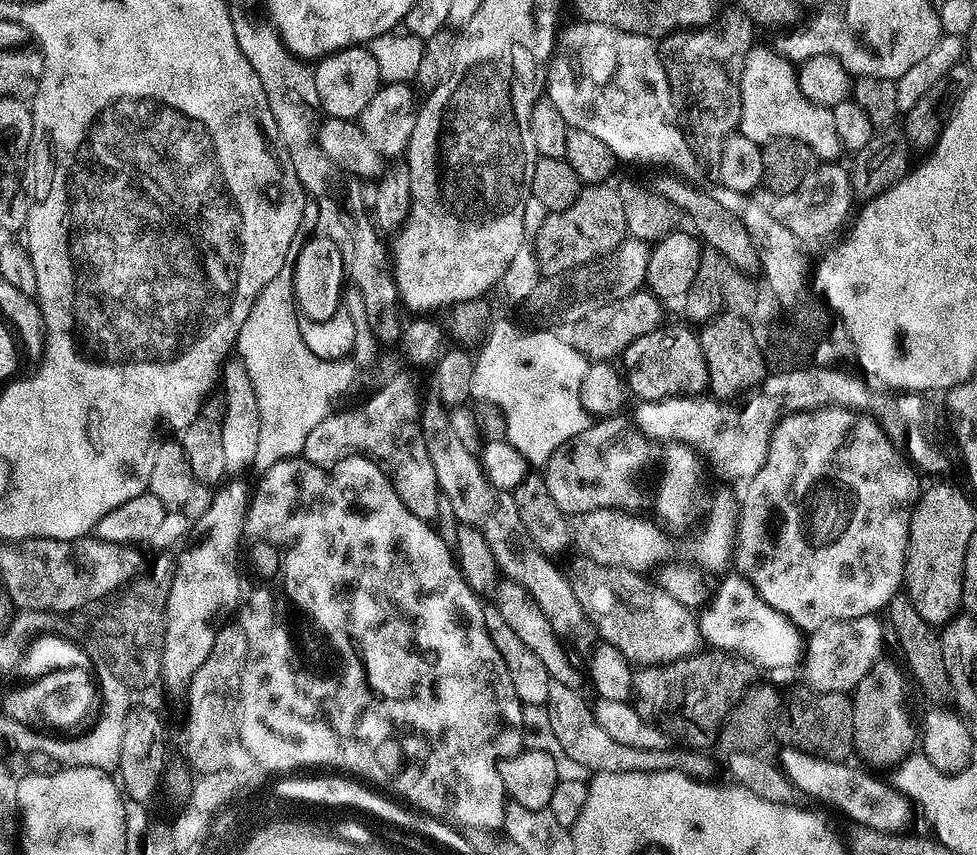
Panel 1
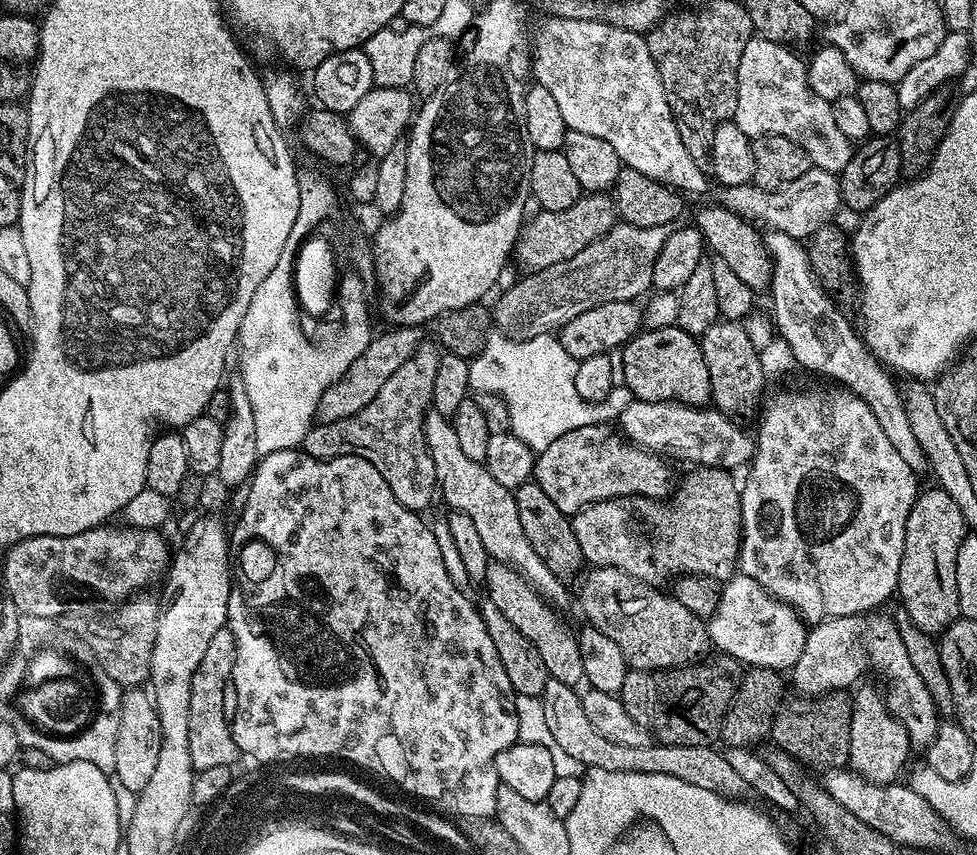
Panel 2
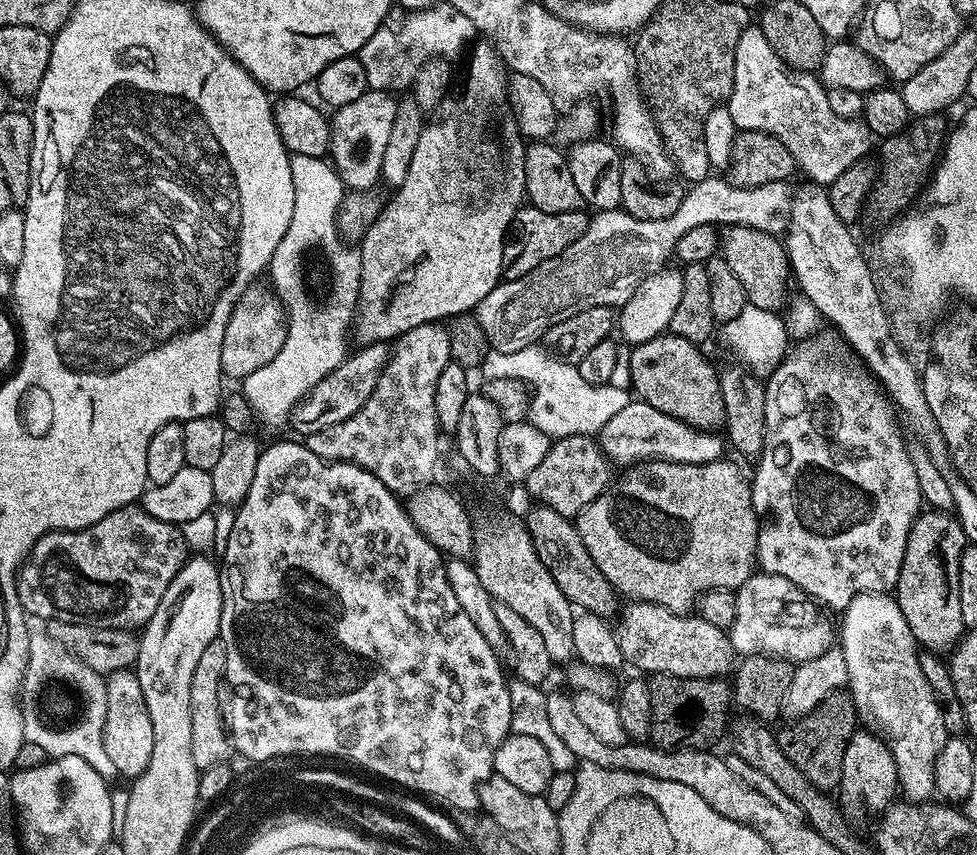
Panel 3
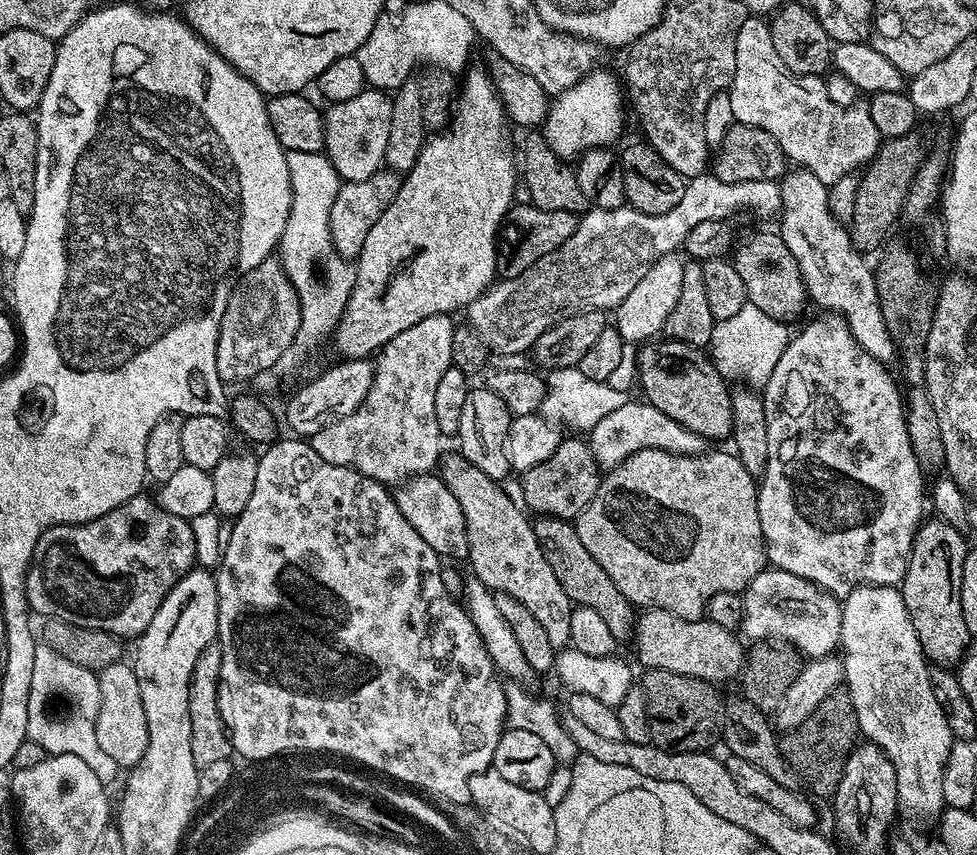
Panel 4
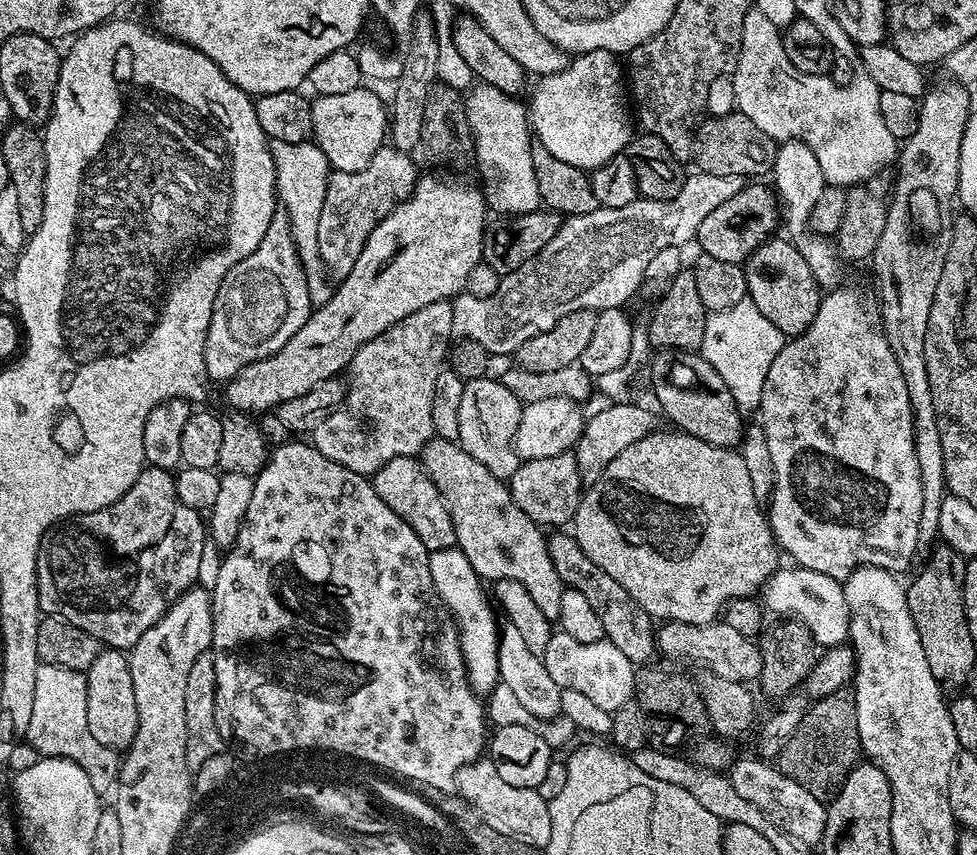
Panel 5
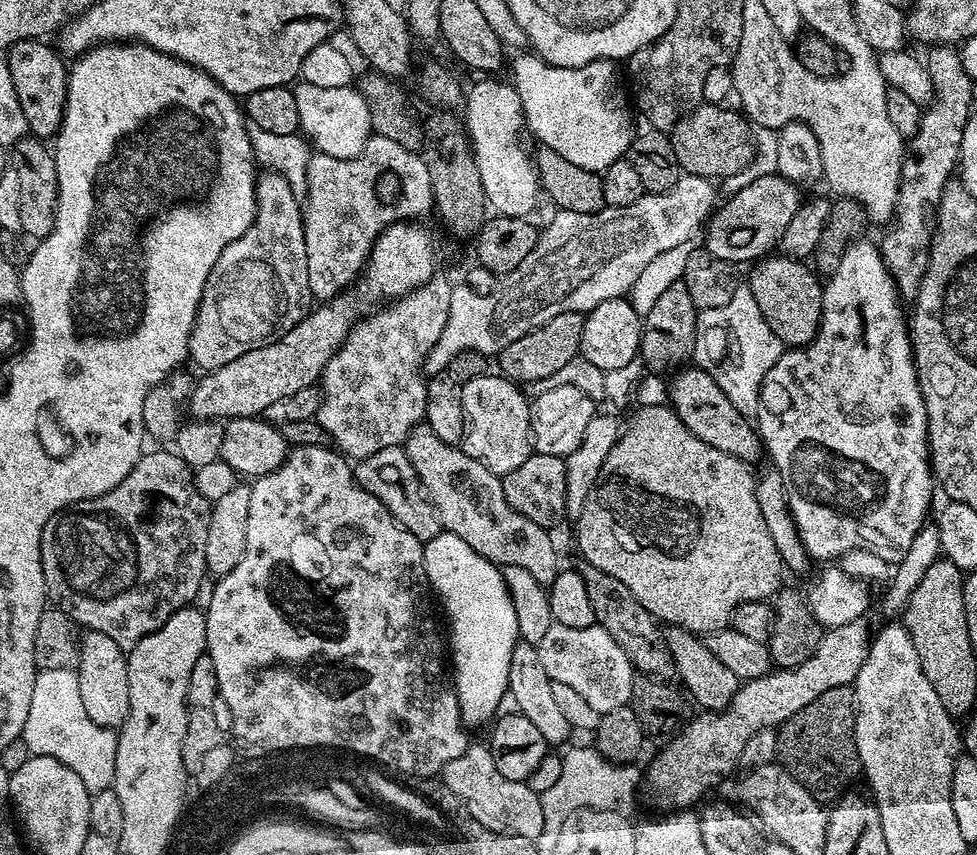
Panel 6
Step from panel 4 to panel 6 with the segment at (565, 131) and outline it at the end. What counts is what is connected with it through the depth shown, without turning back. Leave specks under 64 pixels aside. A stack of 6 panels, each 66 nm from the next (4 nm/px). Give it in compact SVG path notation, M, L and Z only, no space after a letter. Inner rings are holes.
M518 52L515 53L515 56L512 60L510 60L510 68L512 64L512 85L517 90L518 96L520 96L521 104L523 104L523 112L524 118L527 124L527 127L530 128L533 134L538 138L537 141L540 144L544 144L546 146L550 146L553 150L556 151L557 154L563 156L570 162L572 165L576 165L582 169L593 172L595 174L602 174L606 169L609 168L614 162L623 159L628 152L628 148L633 143L636 137L636 129L634 130L634 110L632 107L632 102L629 96L629 93L626 89L626 84L624 81L623 73L617 72L616 68L618 68L617 61L610 59L596 59L594 62L587 63L586 66L578 67L578 68L568 68L568 67L554 67L552 65L548 65L545 63L543 59L537 56L532 52Z

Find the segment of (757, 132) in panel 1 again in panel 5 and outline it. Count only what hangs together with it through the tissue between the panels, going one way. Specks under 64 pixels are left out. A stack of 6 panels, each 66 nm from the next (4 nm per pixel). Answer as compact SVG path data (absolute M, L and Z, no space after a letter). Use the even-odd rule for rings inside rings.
M754 6L749 7L744 19L740 57L730 75L738 111L746 114L763 133L777 142L793 139L808 144L810 150L814 150L818 166L822 166L822 174L829 185L845 190L853 185L863 185L874 181L872 179L883 168L891 169L897 163L898 142L894 134L890 134L886 122L882 122L882 109L878 106L879 86L868 76L857 74L843 88L831 80L831 75L815 76L796 69L787 57L781 29Z

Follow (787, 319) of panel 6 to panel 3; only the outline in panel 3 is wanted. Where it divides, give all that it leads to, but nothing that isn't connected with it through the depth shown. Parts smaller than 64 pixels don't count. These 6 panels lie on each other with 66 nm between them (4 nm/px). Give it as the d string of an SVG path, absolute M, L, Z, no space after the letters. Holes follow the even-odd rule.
M735 224L721 229L718 246L720 255L746 291L749 305L777 311L787 295L786 278L790 274L787 249L781 239L770 232Z

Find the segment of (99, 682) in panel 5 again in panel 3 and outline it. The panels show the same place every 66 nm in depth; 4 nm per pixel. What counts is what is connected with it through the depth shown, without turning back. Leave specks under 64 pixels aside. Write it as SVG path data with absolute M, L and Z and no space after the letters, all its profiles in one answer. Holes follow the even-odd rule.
M135 671L109 672L106 679L106 755L110 762L114 762L117 777L135 778L150 766L150 754L154 754L154 722L150 722L150 710L146 710L146 698L142 694L142 686L138 686Z

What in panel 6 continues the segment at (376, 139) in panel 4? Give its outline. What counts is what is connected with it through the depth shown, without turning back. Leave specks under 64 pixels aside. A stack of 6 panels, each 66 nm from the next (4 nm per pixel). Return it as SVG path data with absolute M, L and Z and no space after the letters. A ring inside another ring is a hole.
M300 82L293 91L297 103L299 131L310 141L319 155L349 160L360 156L369 136L373 135L370 106L359 87L349 86L333 90Z

